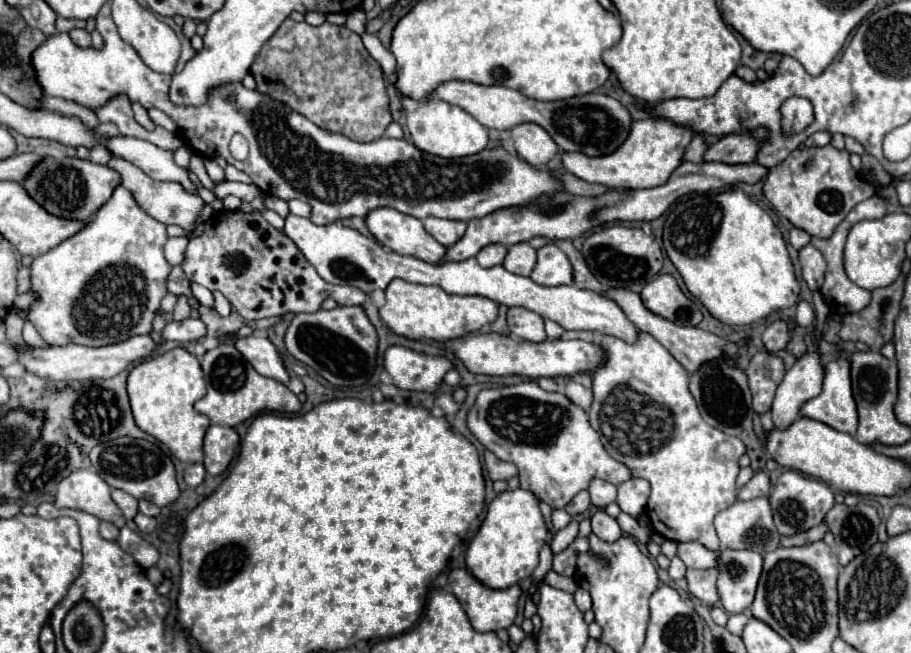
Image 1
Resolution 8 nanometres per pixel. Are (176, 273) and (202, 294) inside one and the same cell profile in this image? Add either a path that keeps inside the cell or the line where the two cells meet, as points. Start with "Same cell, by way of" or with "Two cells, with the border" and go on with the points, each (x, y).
Two cells, with the border (191, 283), (190, 289), (192, 290), (192, 295), (194, 295), (194, 297), (201, 304)

